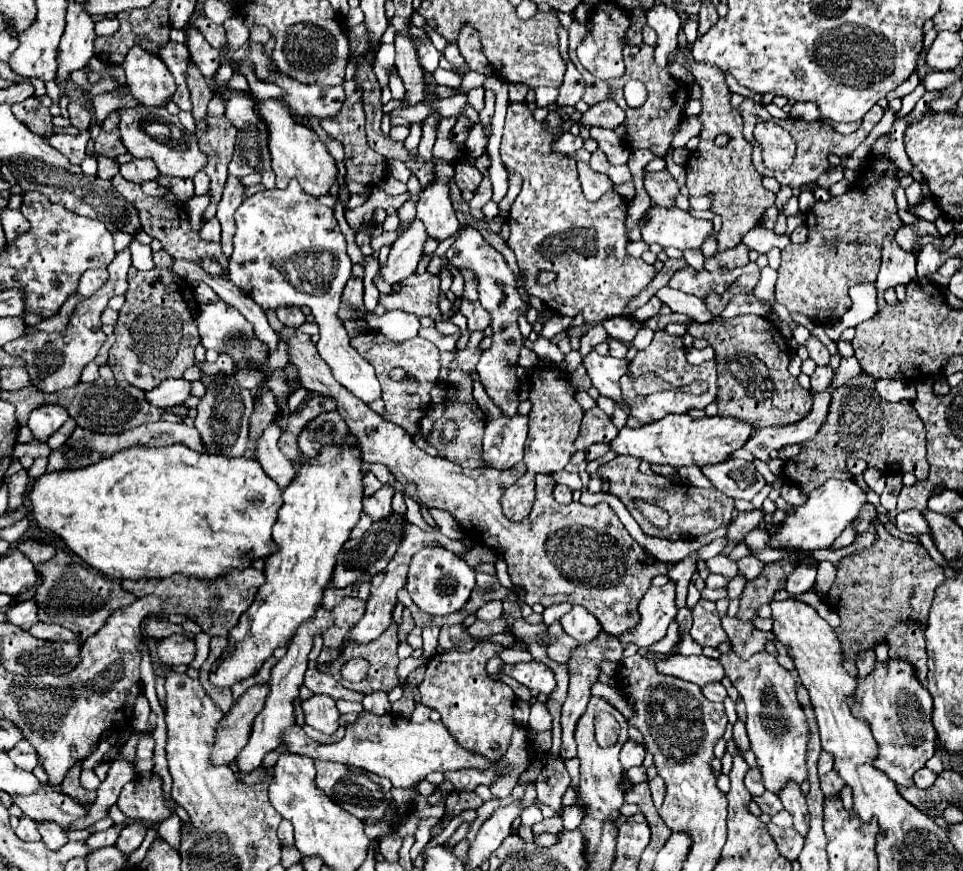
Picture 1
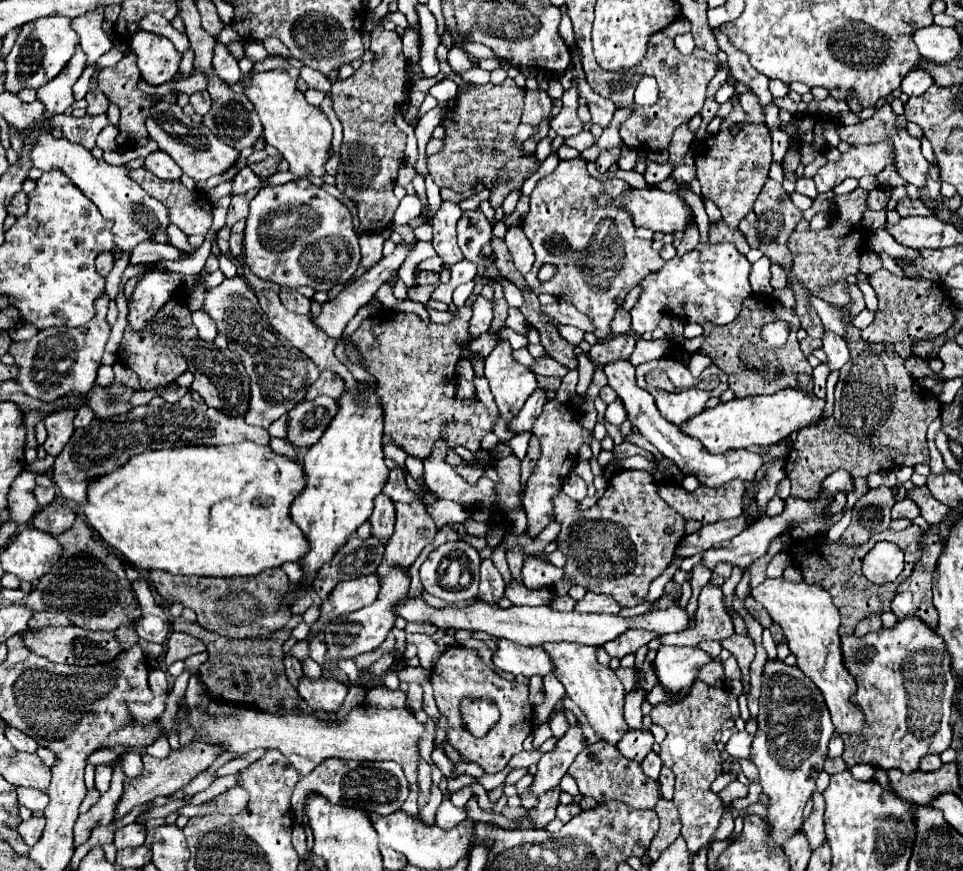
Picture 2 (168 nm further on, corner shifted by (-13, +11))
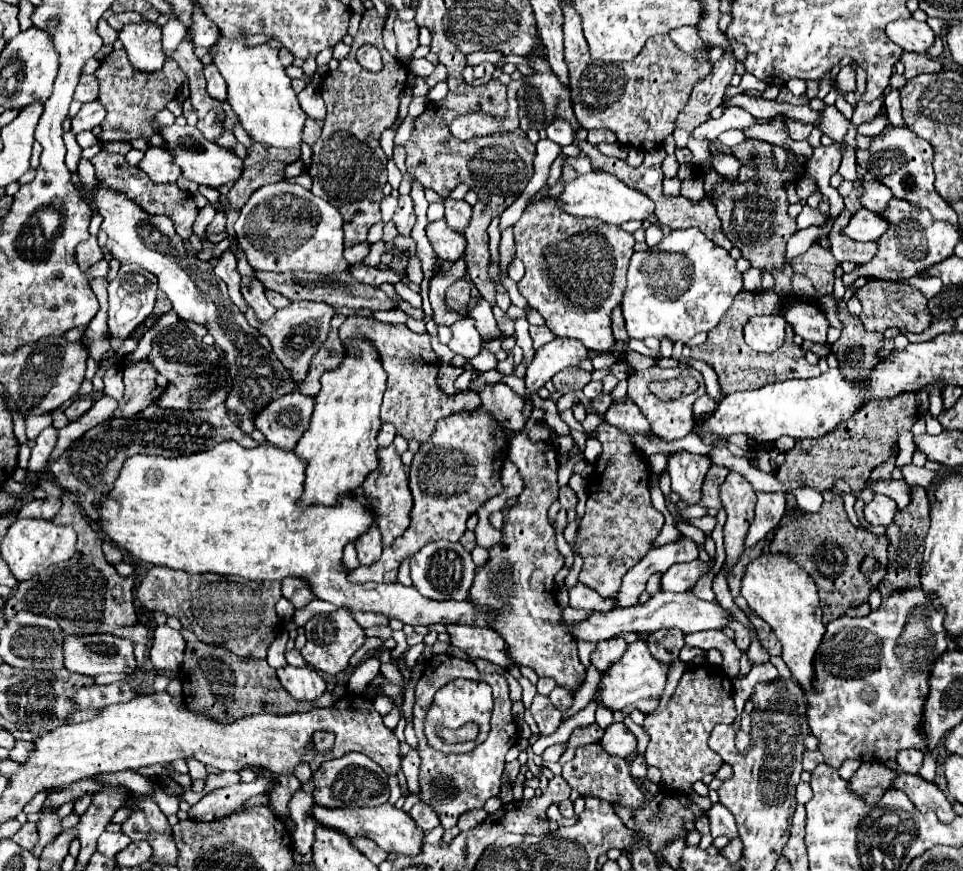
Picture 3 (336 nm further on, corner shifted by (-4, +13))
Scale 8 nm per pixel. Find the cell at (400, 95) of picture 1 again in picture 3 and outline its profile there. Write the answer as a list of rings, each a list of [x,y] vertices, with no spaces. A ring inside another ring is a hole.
[[[441,81],[428,91],[427,99],[429,102],[439,102],[445,94],[447,94],[447,82]]]

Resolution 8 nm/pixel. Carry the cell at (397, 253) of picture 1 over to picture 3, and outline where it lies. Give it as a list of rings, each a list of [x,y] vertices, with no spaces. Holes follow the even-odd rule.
[[[291,302],[291,306],[277,310],[267,322],[259,322],[255,318],[253,309],[247,306],[245,318],[249,326],[253,326],[261,336],[269,340],[269,344],[273,346],[275,358],[279,358],[285,370],[289,370],[293,382],[297,382],[299,386],[307,376],[309,360],[313,358],[313,354],[319,350],[319,346],[325,342],[329,334],[329,322],[333,318],[333,308],[323,302]]]

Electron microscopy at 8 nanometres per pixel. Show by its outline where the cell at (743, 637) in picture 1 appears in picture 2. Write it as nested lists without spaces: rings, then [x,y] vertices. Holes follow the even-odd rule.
[[[734,634],[734,636],[726,638],[726,640],[722,640],[722,646],[736,656],[741,670],[741,682],[746,694],[748,694],[750,690],[750,664],[752,664],[752,660],[756,656],[754,640],[748,634]]]

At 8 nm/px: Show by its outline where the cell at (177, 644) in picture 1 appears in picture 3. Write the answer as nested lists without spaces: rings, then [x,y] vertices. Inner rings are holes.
[[[167,624],[155,628],[153,646],[149,652],[149,660],[155,668],[177,672],[183,662],[183,652],[185,652],[185,640],[181,632],[169,628]]]

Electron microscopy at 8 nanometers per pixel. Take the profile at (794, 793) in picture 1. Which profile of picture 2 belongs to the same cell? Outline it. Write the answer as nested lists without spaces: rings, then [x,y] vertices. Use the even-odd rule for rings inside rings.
[[[814,794],[812,796],[814,800],[814,808],[812,808],[812,814],[804,820],[802,824],[802,830],[804,834],[808,836],[808,842],[810,842],[810,848],[818,848],[822,844],[822,840],[826,838],[824,836],[824,796],[822,794]]]

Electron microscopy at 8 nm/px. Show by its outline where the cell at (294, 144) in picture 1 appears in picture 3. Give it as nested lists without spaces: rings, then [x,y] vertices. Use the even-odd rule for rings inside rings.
[[[219,36],[209,48],[213,64],[219,68],[221,76],[227,82],[229,94],[227,102],[239,116],[241,126],[257,142],[275,146],[275,148],[299,148],[301,130],[307,120],[307,114],[297,102],[297,94],[291,88],[291,78],[285,74],[283,64],[277,58],[277,48],[269,44],[247,46],[241,38],[223,38]]]

